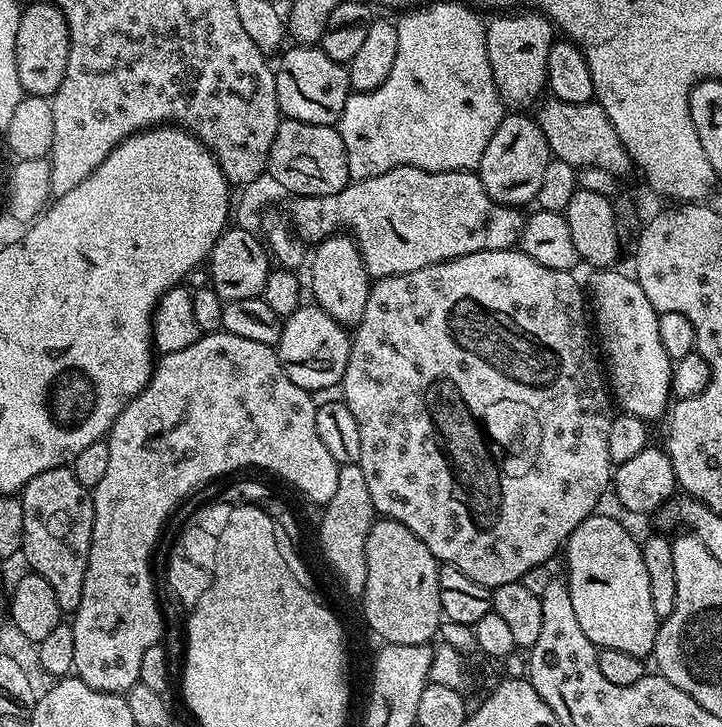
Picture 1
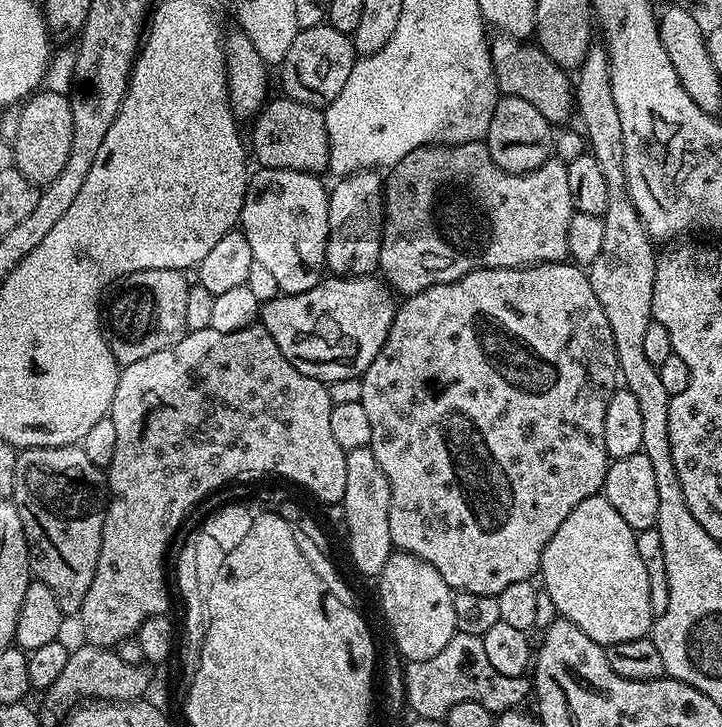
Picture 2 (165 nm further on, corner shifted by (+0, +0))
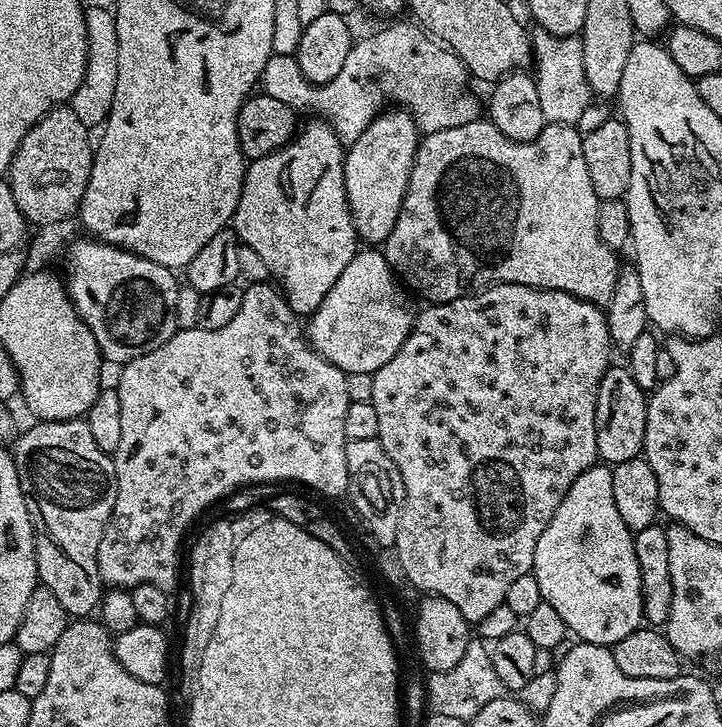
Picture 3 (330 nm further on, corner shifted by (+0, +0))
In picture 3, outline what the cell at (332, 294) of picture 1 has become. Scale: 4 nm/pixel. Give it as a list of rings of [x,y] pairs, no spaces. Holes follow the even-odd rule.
[[[381,111],[370,126],[362,130],[359,138],[347,145],[344,153],[346,202],[350,206],[357,237],[368,246],[383,245],[390,230],[394,230],[394,222],[398,222],[398,214],[402,210],[406,186],[410,182],[416,146],[422,139],[407,111],[392,111],[396,112]]]

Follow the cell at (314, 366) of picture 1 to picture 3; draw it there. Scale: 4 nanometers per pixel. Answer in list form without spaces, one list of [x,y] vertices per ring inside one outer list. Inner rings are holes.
[[[376,248],[359,249],[338,276],[338,281],[334,282],[334,286],[327,292],[322,305],[309,317],[306,324],[309,344],[320,356],[343,370],[345,375],[354,373],[371,375],[398,352],[415,324],[416,314],[415,311],[412,312],[407,295],[409,296],[409,293],[401,283],[398,283],[398,278],[383,251]]]

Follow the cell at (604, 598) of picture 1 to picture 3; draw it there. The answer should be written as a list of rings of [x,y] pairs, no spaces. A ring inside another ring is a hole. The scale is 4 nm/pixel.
[[[600,462],[574,478],[554,518],[542,530],[531,575],[538,582],[541,601],[558,610],[577,641],[611,646],[645,623],[633,535],[614,506],[612,468]]]

